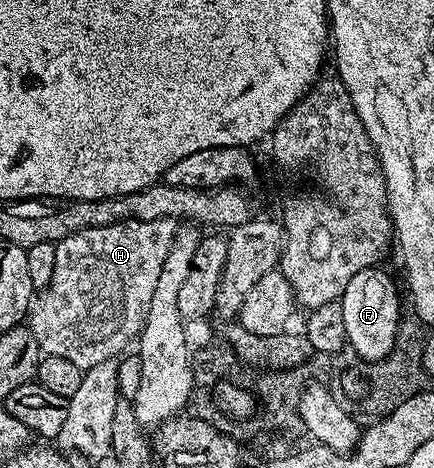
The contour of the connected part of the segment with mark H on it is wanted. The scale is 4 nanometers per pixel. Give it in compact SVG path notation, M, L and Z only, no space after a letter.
M125 219L122 223L80 229L58 240L54 249L56 269L52 269L52 281L37 296L28 312L28 326L32 337L36 337L39 352L52 357L65 357L72 361L72 365L83 369L123 352L125 343L130 339L130 323L138 325L146 318L152 301L152 289L156 289L164 257L168 257L175 234L176 223L172 219Z

